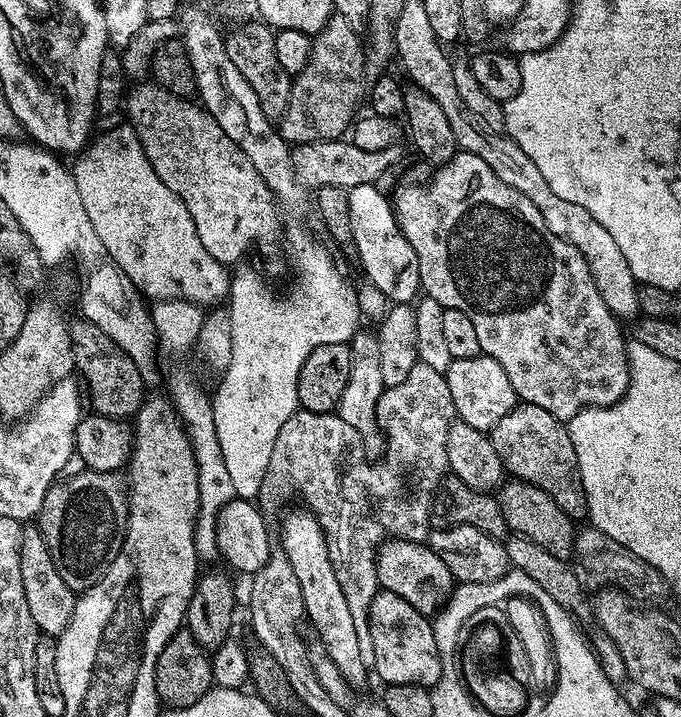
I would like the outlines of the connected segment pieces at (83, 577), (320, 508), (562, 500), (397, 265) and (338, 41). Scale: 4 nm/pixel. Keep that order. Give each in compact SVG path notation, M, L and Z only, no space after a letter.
M82 471L53 483L40 507L38 525L54 569L76 594L97 584L122 550L128 525L128 493L120 478L115 472Z
M297 410L286 420L274 440L273 453L266 468L266 475L262 478L256 504L263 516L272 518L295 493L306 502L309 513L318 521L327 540L327 552L332 559L334 574L338 574L338 586L342 586L346 606L350 606L350 615L354 618L362 658L370 662L374 658L374 642L370 642L368 607L378 591L376 583L377 548L348 542L344 524L336 524L338 516L342 512L342 504L336 496L336 486L332 486L332 478L330 478L330 458L340 456L340 452L345 446L343 442L349 442L349 444L356 442L356 438L350 434L351 430L353 430L353 426L346 423L339 413Z
M520 402L490 429L490 435L494 450L498 450L498 458L509 477L546 490L546 494L550 494L550 498L554 498L554 502L558 502L560 509L574 522L589 519L578 454L574 454L574 442L570 442L565 421L554 418L554 414L542 410L542 406Z
M363 184L362 186L354 186L348 189L348 197L350 198L350 230L354 234L354 246L358 246L358 258L360 259L359 267L364 268L364 272L368 275L368 280L388 299L392 304L412 304L413 301L421 295L420 275L418 274L418 254L414 254L414 246L410 246L410 242L406 242L406 238L402 234L402 230L396 221L396 210L393 201L387 195L379 193L375 189L374 184Z
M333 14L322 31L312 37L310 62L306 62L306 70L292 81L290 102L278 124L282 139L292 146L341 139L354 123L356 107L362 104L366 92L364 72L366 48L361 33L352 28L346 18Z

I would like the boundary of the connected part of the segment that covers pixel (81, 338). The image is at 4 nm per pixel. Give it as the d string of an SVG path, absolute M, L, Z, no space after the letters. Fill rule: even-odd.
M80 318L71 325L72 353L76 363L75 371L84 378L86 400L91 411L98 416L113 418L132 418L146 403L144 396L144 376L140 373L141 365L132 359L122 346L110 338L97 324ZM88 383L88 388L87 384ZM92 403L92 404L91 404Z

